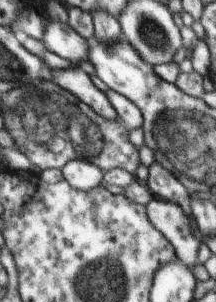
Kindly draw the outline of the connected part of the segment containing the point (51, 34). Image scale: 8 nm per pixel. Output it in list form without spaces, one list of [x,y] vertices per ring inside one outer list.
[[[50,20],[42,42],[47,50],[69,59],[74,65],[89,59],[90,40],[80,36],[69,24]]]

